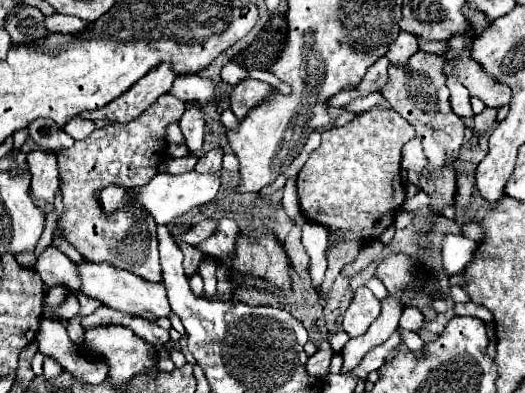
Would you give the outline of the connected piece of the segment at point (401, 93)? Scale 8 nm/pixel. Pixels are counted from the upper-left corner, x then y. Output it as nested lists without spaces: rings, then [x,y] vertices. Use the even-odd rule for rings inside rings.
[[[417,52],[409,68],[399,68],[399,66],[389,66],[389,82],[385,88],[381,88],[381,94],[389,100],[395,112],[399,112],[413,128],[415,128],[415,138],[421,140],[423,152],[427,158],[427,172],[419,176],[419,190],[423,190],[431,200],[431,216],[427,222],[421,222],[421,226],[415,230],[419,240],[425,238],[427,232],[435,228],[435,220],[441,216],[439,210],[445,206],[455,204],[455,194],[457,194],[457,168],[455,162],[459,162],[459,150],[465,138],[465,126],[461,122],[461,116],[457,116],[449,104],[449,88],[445,84],[445,74],[443,74],[443,58],[439,54],[425,54]]]

